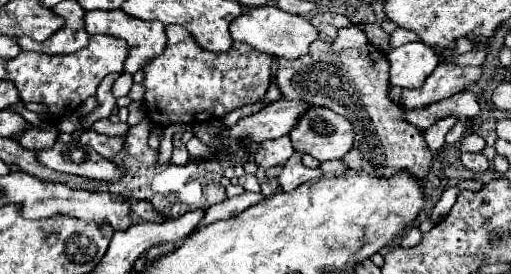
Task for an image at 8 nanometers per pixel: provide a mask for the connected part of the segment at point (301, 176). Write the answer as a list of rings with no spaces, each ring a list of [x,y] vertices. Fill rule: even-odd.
[[[295,151],[293,157],[285,163],[283,173],[279,175],[279,183],[283,191],[293,191],[299,185],[307,183],[307,181],[317,181],[319,177],[323,177],[321,169],[309,169],[301,163],[301,153]]]

